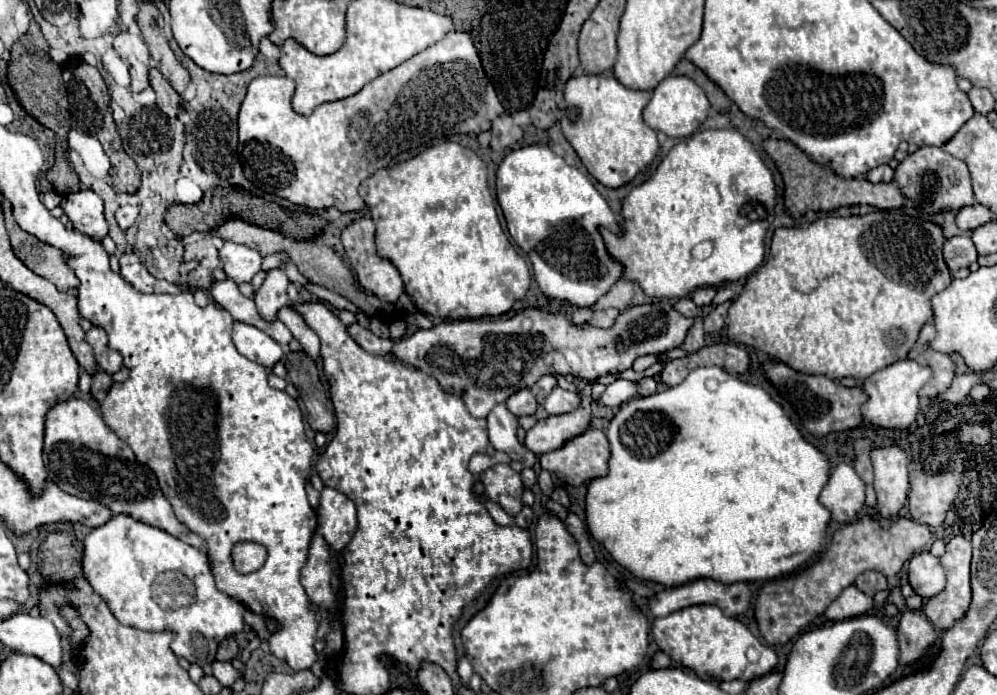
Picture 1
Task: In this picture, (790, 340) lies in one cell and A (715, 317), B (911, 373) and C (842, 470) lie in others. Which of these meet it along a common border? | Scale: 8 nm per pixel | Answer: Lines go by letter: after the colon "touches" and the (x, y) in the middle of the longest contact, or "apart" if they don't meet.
A: touches (726, 320)
B: touches (882, 368)
C: apart

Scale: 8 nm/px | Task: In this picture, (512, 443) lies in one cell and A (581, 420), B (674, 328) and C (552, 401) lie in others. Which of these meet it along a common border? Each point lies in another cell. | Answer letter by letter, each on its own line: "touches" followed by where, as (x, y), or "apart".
A: touches (530, 450)
B: touches (493, 407)
C: apart

